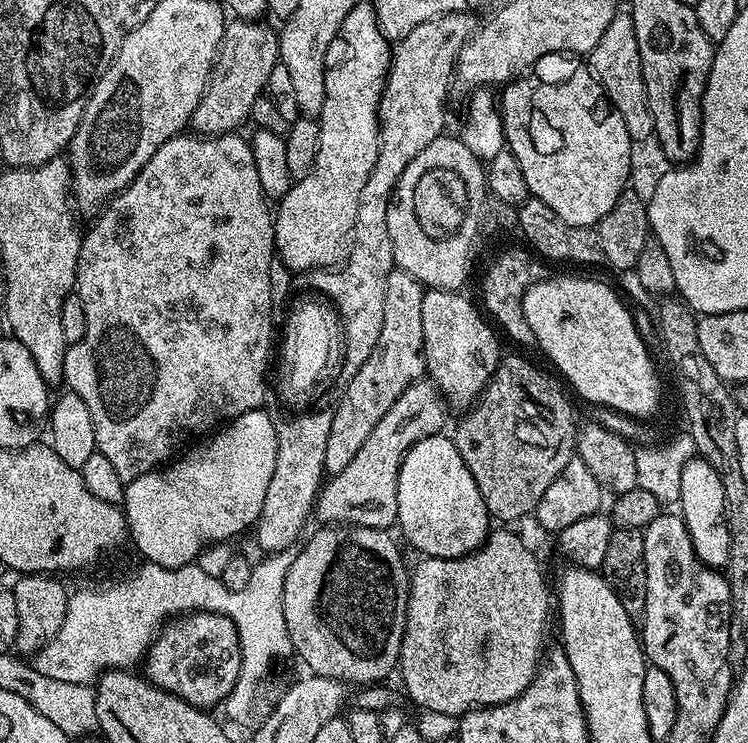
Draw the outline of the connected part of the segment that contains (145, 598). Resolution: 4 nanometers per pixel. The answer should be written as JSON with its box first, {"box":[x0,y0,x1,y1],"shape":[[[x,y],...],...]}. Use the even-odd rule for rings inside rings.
{"box":[32,541,303,725],"shape":[[[296,541],[281,551],[265,555],[253,565],[250,582],[243,590],[230,590],[219,576],[203,572],[195,562],[176,568],[146,562],[134,575],[114,586],[73,591],[61,629],[35,653],[32,665],[48,678],[92,684],[106,671],[137,665],[161,626],[171,618],[195,611],[222,614],[231,618],[239,632],[241,655],[238,682],[224,700],[222,710],[240,724],[257,725],[266,710],[261,699],[262,684],[274,662],[282,654],[291,653],[282,596],[286,574],[302,548],[303,543]]]}

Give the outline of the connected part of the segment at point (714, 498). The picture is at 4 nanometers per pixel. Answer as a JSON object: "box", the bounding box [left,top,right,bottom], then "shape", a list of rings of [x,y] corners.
{"box":[678,458,730,570],"shape":[[[699,458],[690,459],[682,470],[681,496],[678,501],[679,515],[684,517],[684,525],[690,534],[697,558],[709,568],[724,570],[730,550],[730,532],[724,522],[724,499],[722,481],[710,462]]]}

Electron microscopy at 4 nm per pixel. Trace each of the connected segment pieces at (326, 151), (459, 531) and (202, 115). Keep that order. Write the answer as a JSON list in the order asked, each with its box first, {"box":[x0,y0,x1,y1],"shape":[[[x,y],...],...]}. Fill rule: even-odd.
[{"box":[274,2,394,274],"shape":[[[357,2],[351,10],[348,11],[348,17],[342,22],[340,32],[332,39],[332,44],[328,47],[328,53],[324,59],[324,101],[322,102],[322,110],[318,117],[320,125],[320,133],[318,134],[318,154],[314,158],[314,166],[306,175],[299,177],[293,183],[292,189],[287,192],[284,197],[275,205],[274,208],[274,252],[282,261],[289,272],[293,274],[307,274],[313,270],[320,270],[325,267],[324,264],[336,252],[336,246],[342,241],[349,239],[350,233],[356,227],[356,219],[358,218],[358,202],[362,198],[362,190],[366,186],[366,178],[370,178],[370,170],[374,170],[374,162],[378,158],[378,146],[380,145],[380,99],[382,98],[382,90],[384,89],[384,80],[388,76],[388,68],[392,64],[392,54],[394,48],[390,43],[389,37],[383,28],[380,27],[378,13],[371,3]]]},{"box":[396,434,490,557],"shape":[[[439,434],[422,438],[405,454],[398,470],[396,524],[401,534],[420,551],[421,557],[469,556],[484,545],[490,531],[490,517],[482,502],[482,494],[478,494],[478,482],[474,482],[470,470],[466,470],[466,462],[462,462],[462,454],[458,454],[455,439],[448,437],[447,440],[445,436]]]},{"box":[191,19,280,136],"shape":[[[229,19],[224,25],[216,64],[194,110],[191,127],[202,136],[223,136],[237,131],[239,124],[248,124],[254,102],[265,95],[270,70],[280,63],[280,37],[277,29],[260,20]]]}]

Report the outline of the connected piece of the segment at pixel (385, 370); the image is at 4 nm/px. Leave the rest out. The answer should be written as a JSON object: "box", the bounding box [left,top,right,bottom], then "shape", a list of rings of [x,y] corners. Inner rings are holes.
{"box":[324,267,426,474],"shape":[[[393,267],[392,273],[386,278],[386,302],[384,303],[384,317],[382,318],[382,334],[378,338],[376,348],[366,358],[362,370],[354,374],[354,378],[343,385],[344,397],[340,400],[340,405],[332,412],[330,422],[330,438],[326,438],[326,462],[324,471],[328,474],[335,474],[345,470],[354,459],[354,454],[358,453],[362,444],[369,437],[370,432],[381,421],[386,410],[397,402],[402,394],[412,383],[421,379],[425,375],[425,360],[423,350],[423,332],[421,307],[422,298],[426,289],[419,284],[410,274],[406,274],[401,268]]]}

